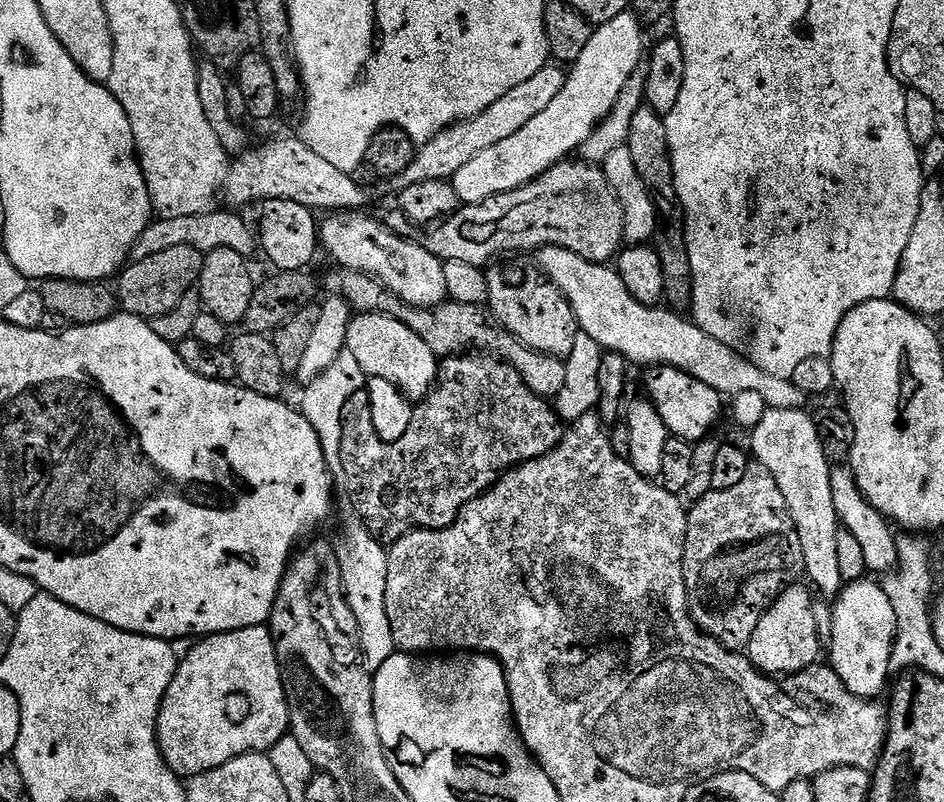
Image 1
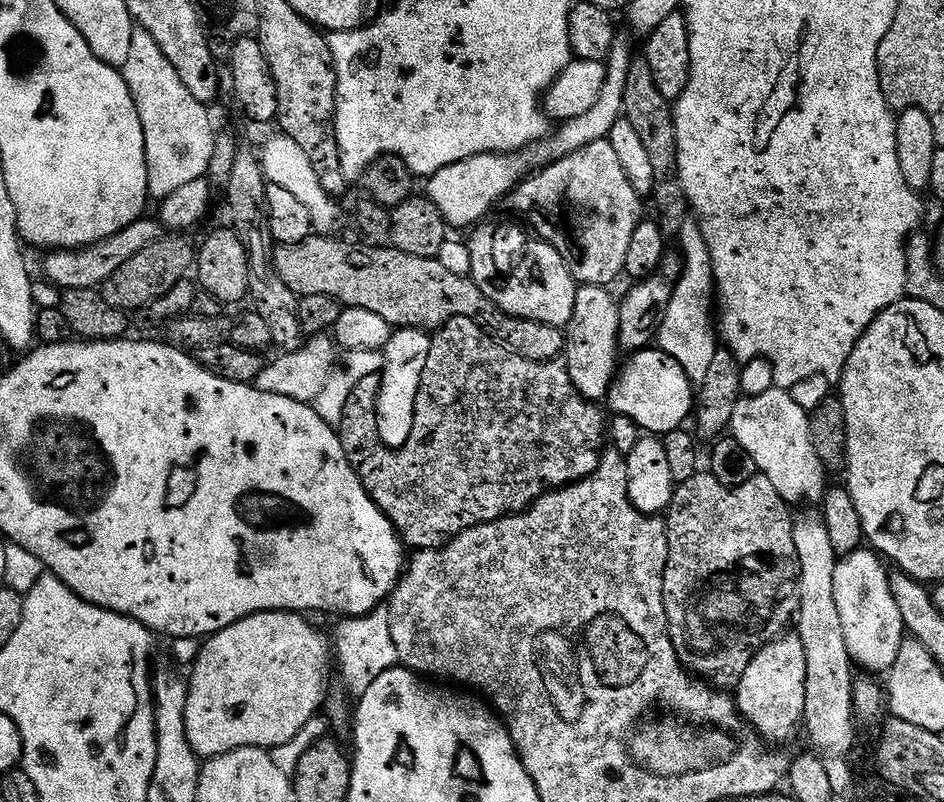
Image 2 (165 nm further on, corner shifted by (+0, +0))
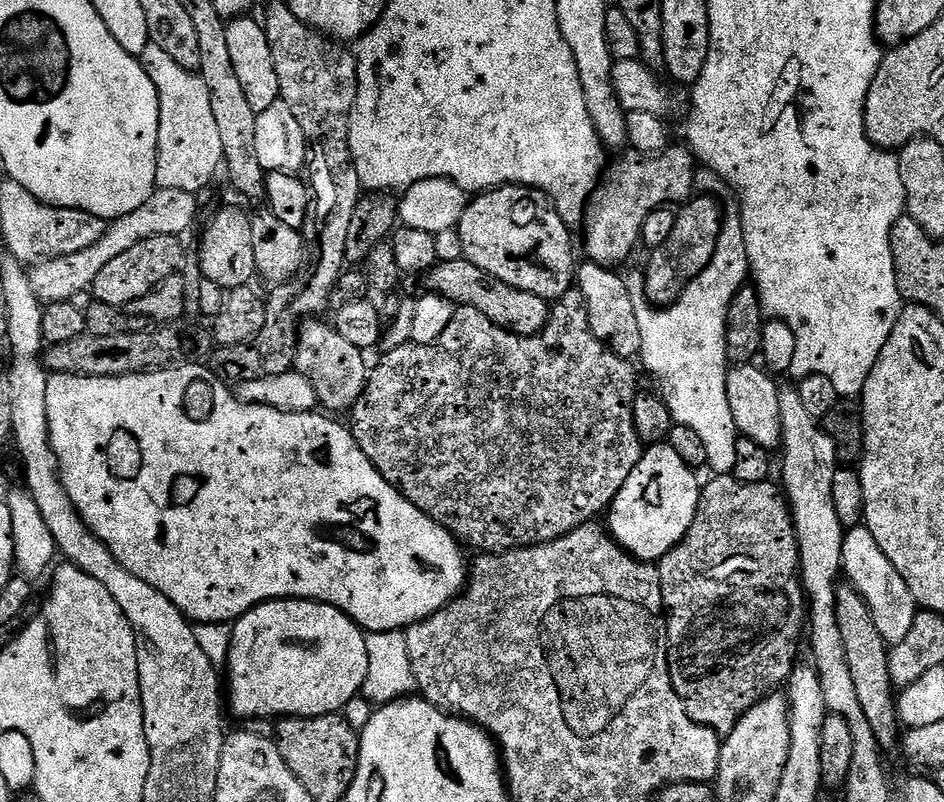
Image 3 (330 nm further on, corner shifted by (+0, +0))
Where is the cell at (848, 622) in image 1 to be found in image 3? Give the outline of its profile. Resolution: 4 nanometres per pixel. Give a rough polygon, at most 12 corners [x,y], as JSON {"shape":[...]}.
{"shape":[[863,526],[840,548],[847,583],[891,646],[913,620],[894,573]]}

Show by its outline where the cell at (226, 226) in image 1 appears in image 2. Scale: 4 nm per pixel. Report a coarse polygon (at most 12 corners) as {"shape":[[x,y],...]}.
{"shape":[[155,219],[44,260],[57,289],[99,289],[134,254],[162,239]]}

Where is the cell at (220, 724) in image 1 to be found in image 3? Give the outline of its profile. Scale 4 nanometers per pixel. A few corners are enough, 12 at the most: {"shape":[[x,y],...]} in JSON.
{"shape":[[270,600],[235,621],[228,700],[244,720],[343,713],[365,633]]}

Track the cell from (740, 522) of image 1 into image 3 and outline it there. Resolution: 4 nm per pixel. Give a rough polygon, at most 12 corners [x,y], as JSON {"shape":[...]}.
{"shape":[[705,483],[658,561],[666,671],[719,734],[787,681],[777,485]]}

